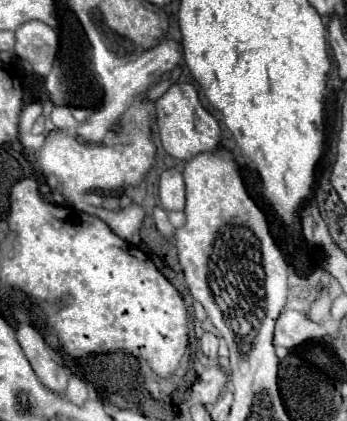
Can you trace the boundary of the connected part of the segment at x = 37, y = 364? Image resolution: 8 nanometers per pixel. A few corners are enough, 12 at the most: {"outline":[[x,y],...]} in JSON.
{"outline":[[30,325],[18,343],[40,383],[66,395],[68,371],[58,365],[42,335]]}

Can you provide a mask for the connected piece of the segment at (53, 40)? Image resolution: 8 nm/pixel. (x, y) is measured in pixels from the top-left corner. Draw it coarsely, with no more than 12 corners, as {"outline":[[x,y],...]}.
{"outline":[[42,21],[16,31],[16,55],[40,77],[52,69],[58,35]]}

